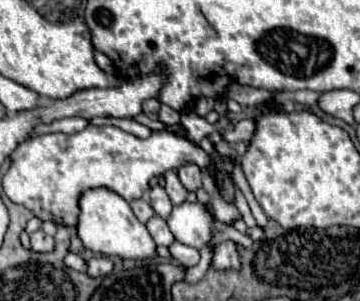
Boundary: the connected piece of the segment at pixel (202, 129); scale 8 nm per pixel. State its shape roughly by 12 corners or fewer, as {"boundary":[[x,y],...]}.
{"boundary":[[194,110],[183,112],[187,139],[197,143],[215,129],[227,129],[223,115],[215,124]]}

